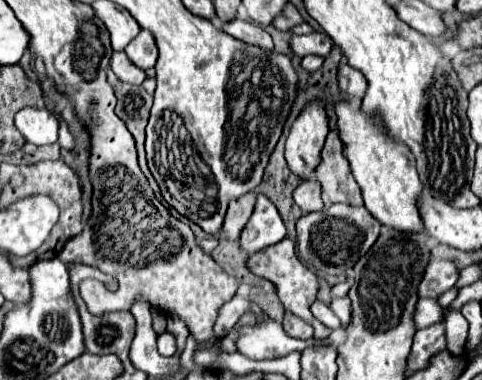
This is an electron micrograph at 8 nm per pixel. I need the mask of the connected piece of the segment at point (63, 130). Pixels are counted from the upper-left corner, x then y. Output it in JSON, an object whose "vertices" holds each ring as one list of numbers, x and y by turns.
{"vertices":[[53,113,60,123,58,142,62,148,72,150,74,148,74,137,70,133,67,124,57,113]]}

